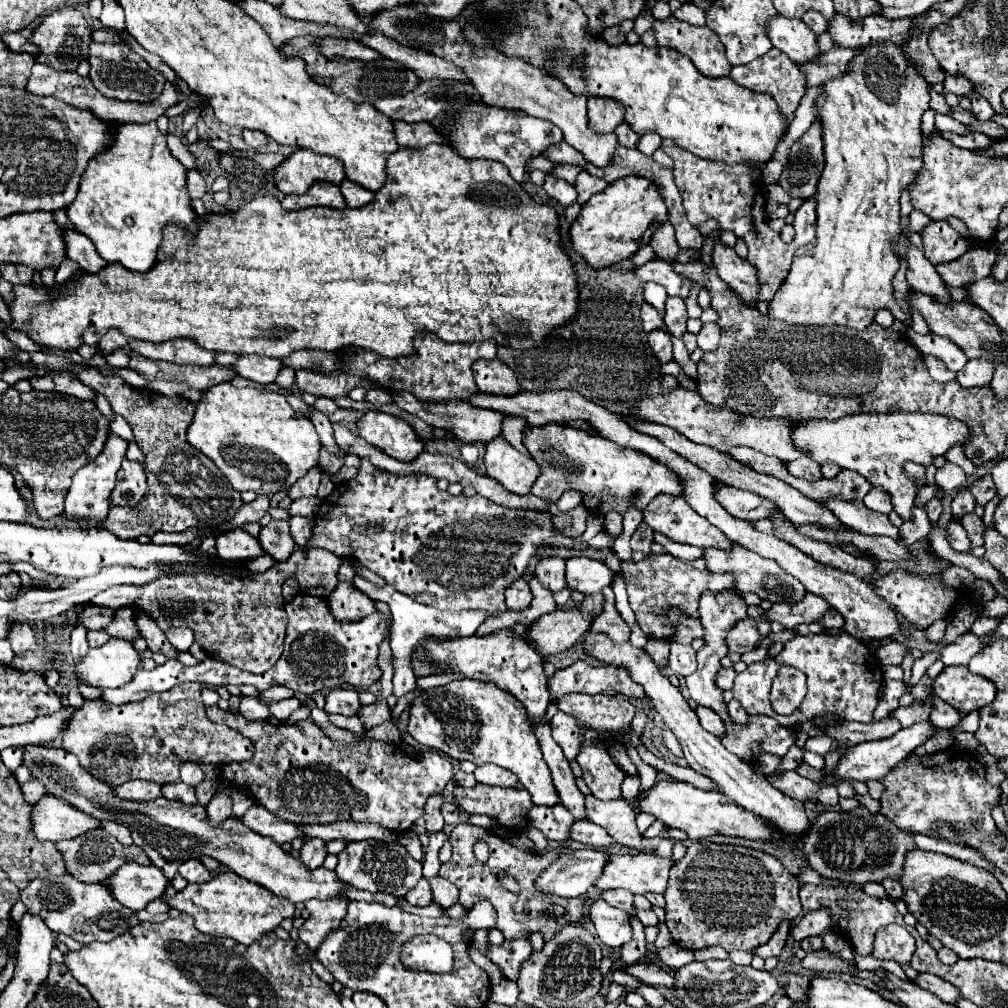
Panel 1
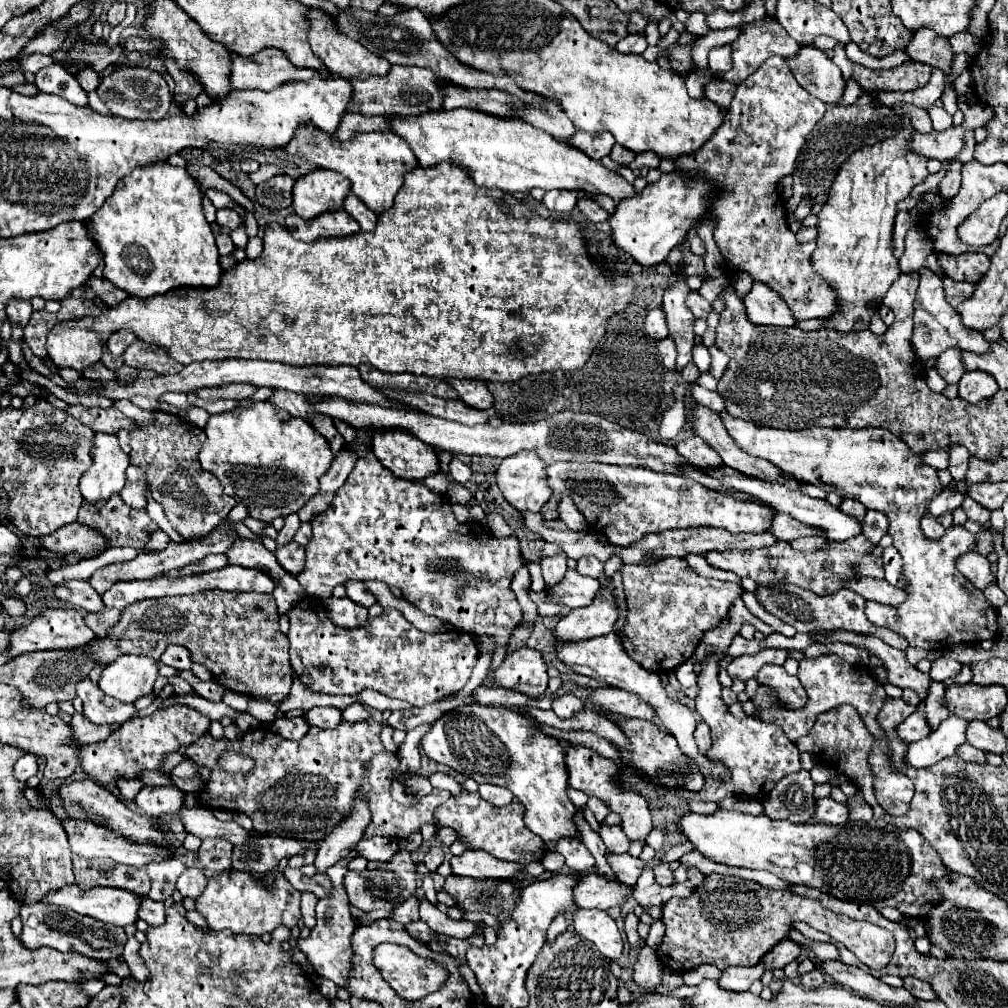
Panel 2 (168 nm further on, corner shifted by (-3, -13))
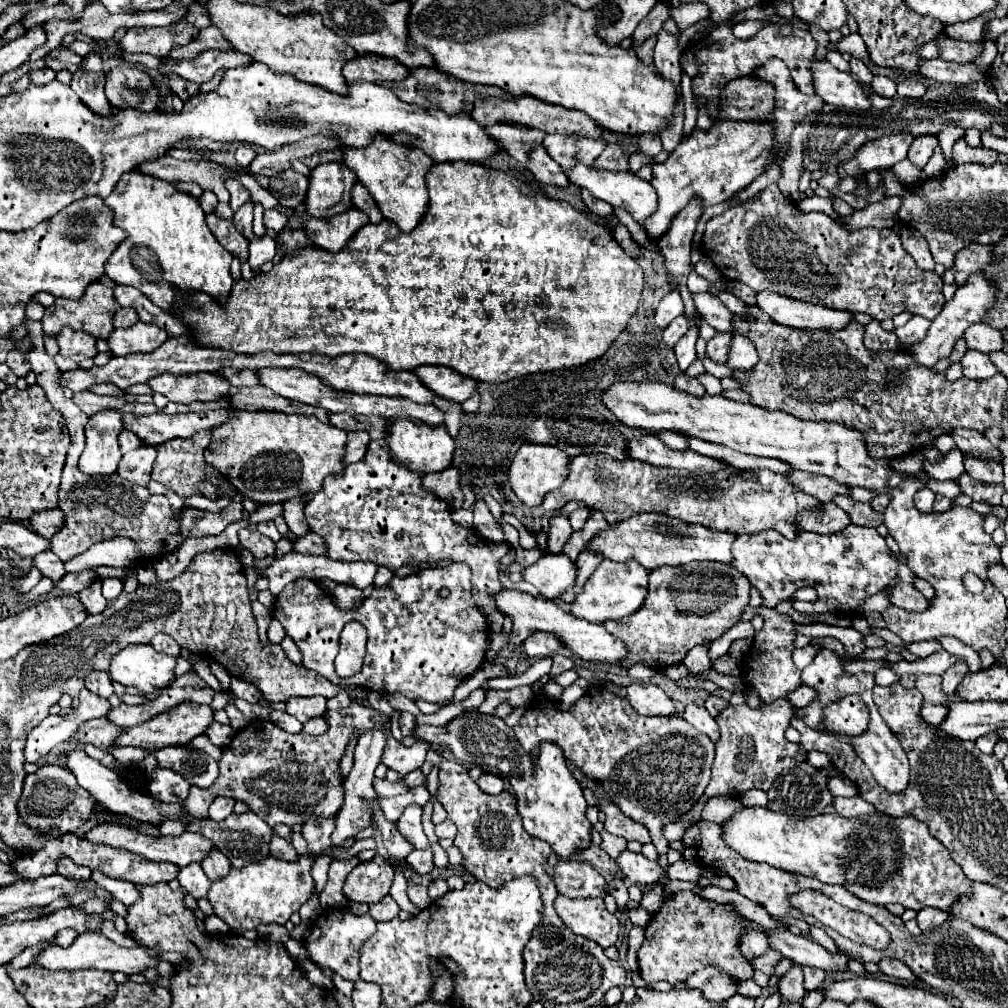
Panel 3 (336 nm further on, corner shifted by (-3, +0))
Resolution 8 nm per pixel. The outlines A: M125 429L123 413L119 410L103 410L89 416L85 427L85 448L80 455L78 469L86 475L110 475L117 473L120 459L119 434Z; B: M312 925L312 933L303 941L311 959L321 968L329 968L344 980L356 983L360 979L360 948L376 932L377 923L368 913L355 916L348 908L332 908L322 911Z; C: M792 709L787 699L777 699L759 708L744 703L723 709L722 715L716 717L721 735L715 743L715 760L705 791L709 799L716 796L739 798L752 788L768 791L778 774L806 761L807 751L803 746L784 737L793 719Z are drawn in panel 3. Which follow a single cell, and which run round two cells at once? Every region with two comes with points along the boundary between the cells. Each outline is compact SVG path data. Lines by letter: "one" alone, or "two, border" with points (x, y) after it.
A: one
B: one
C: one

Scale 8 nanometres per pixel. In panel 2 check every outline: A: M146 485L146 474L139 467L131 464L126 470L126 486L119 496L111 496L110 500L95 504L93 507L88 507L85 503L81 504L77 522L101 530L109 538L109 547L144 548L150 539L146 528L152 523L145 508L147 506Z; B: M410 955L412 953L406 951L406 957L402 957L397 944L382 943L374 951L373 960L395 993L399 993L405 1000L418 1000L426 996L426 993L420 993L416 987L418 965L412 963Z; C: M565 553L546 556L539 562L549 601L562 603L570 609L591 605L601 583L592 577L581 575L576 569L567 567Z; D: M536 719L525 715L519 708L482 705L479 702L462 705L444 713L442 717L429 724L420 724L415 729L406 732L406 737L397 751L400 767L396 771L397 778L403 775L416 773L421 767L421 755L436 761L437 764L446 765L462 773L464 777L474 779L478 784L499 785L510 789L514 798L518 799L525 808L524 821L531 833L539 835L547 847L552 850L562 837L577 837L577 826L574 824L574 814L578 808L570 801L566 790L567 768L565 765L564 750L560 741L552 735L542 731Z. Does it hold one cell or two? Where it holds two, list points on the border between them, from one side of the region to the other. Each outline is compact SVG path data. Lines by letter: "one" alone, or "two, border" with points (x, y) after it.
A: two, border (118, 496), (132, 508), (145, 508)
B: one
C: two, border (568, 568), (559, 583), (546, 590)
D: two, border (430, 725), (419, 741), (419, 749), (422, 752)

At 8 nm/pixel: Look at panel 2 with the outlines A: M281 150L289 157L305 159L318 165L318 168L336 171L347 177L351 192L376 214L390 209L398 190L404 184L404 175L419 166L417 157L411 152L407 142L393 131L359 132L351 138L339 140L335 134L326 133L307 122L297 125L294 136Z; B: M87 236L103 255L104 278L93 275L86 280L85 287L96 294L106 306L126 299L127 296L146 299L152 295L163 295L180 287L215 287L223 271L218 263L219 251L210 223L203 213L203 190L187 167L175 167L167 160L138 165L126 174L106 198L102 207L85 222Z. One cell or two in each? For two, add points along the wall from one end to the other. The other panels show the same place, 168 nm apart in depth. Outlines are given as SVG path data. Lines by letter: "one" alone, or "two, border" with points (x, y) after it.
A: one
B: two, border (102, 279), (106, 279), (116, 287), (121, 288), (127, 295)

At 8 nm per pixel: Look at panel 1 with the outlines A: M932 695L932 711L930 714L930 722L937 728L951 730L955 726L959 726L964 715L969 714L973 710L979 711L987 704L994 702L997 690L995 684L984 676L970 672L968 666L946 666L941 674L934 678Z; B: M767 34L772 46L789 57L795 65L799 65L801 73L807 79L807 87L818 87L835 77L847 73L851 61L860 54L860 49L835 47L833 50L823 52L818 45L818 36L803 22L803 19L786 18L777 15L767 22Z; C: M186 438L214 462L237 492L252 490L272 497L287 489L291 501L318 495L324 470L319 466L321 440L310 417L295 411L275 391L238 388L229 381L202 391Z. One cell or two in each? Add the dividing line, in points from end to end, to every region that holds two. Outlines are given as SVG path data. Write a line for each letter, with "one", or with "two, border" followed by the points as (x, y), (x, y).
A: two, border (932, 695), (935, 694), (943, 699), (963, 715)
B: two, border (824, 53), (816, 62), (799, 65)
C: two, border (318, 465), (316, 464), (301, 476), (289, 490)

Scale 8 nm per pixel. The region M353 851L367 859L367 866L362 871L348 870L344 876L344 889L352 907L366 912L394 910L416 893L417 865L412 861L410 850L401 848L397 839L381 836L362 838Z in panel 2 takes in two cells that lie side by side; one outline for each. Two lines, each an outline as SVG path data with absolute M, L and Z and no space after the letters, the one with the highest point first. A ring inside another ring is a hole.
M371 837L370 839L360 840L359 844L353 849L360 857L370 861L384 861L391 859L400 848L400 843L392 837Z
M399 848L391 859L370 861L362 871L348 870L344 876L344 889L352 907L371 912L374 909L394 910L416 893L416 863L410 850Z

